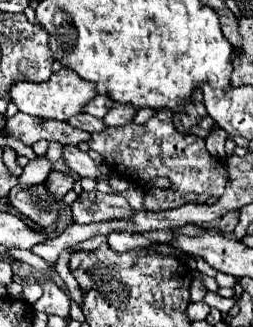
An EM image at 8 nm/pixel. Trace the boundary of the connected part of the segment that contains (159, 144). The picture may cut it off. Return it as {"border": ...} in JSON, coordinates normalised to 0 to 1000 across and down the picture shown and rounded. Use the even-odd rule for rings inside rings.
{"border":[[[621,339],[581,376],[510,376],[486,388],[423,388],[407,407],[368,407],[352,450],[407,474],[439,529],[510,547],[565,578],[573,645],[660,645],[731,621],[810,621],[834,596],[881,596],[897,572],[897,517],[881,492],[842,480],[810,431],[755,407],[708,407],[684,382],[676,339]],[[660,541],[676,572],[628,578],[597,554]]]}

